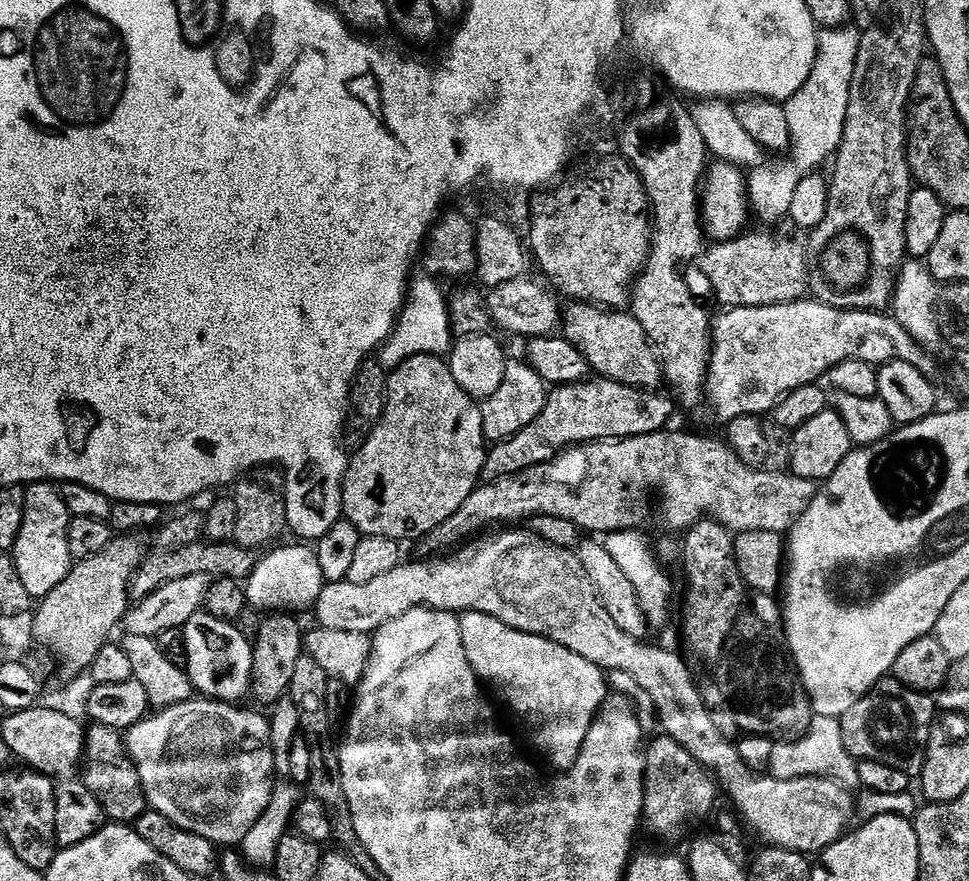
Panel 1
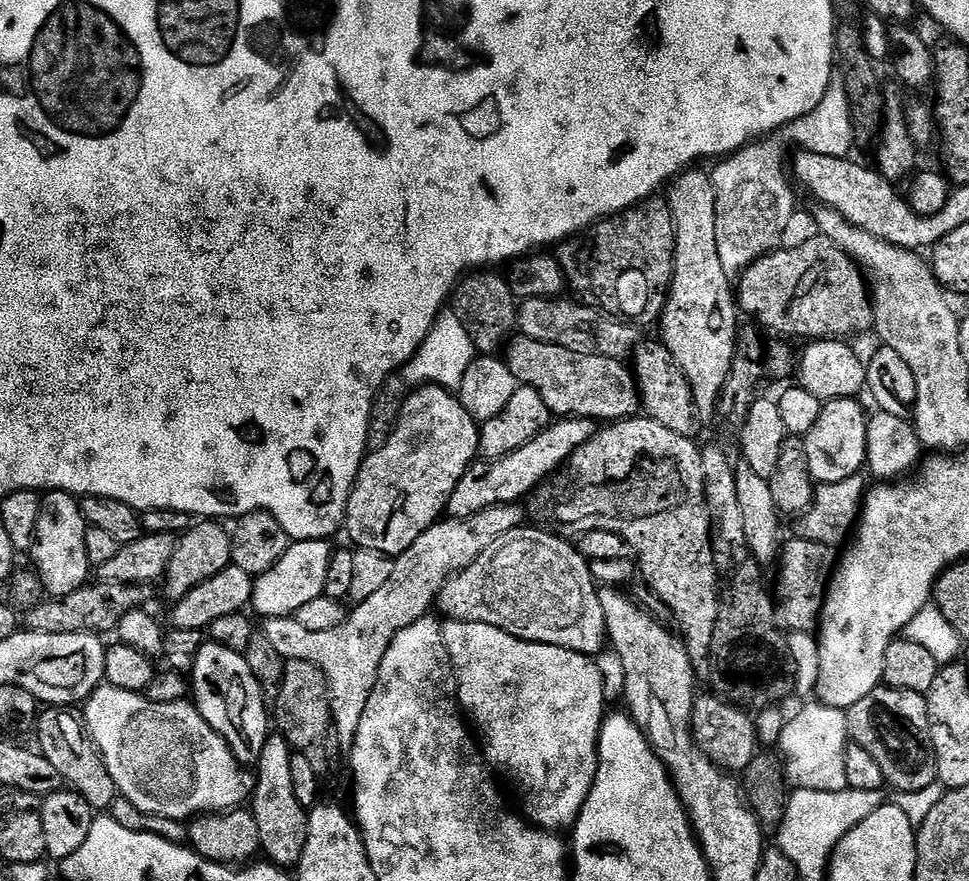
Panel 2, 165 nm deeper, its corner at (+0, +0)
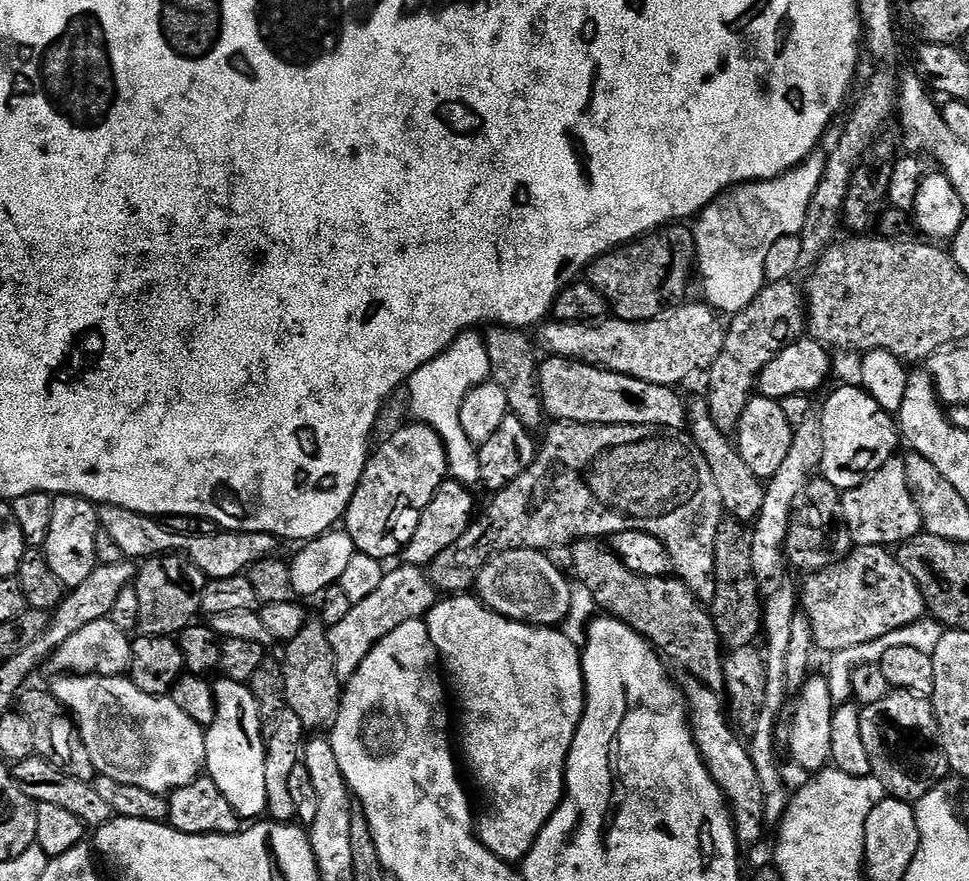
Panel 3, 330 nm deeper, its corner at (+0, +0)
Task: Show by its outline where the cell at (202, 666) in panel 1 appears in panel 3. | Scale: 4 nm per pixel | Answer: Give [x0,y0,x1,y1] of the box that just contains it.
[205,678,268,822]

